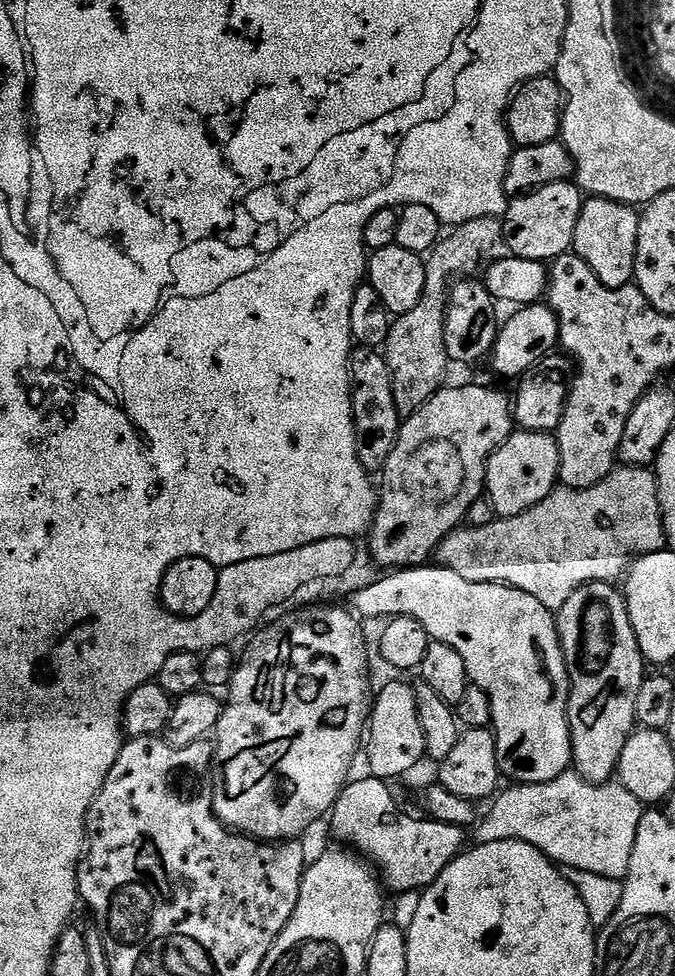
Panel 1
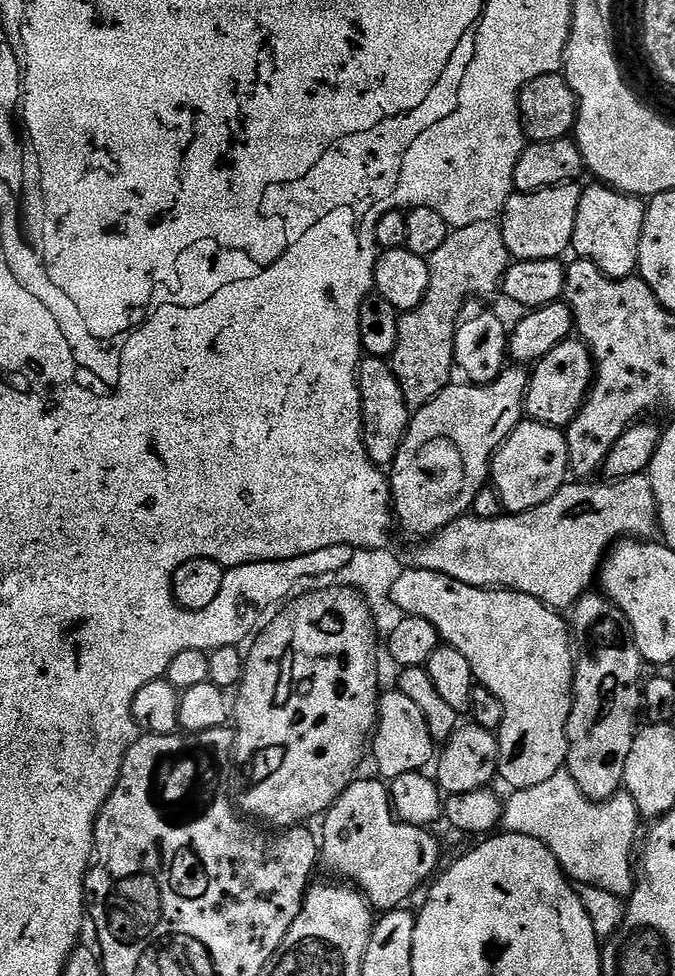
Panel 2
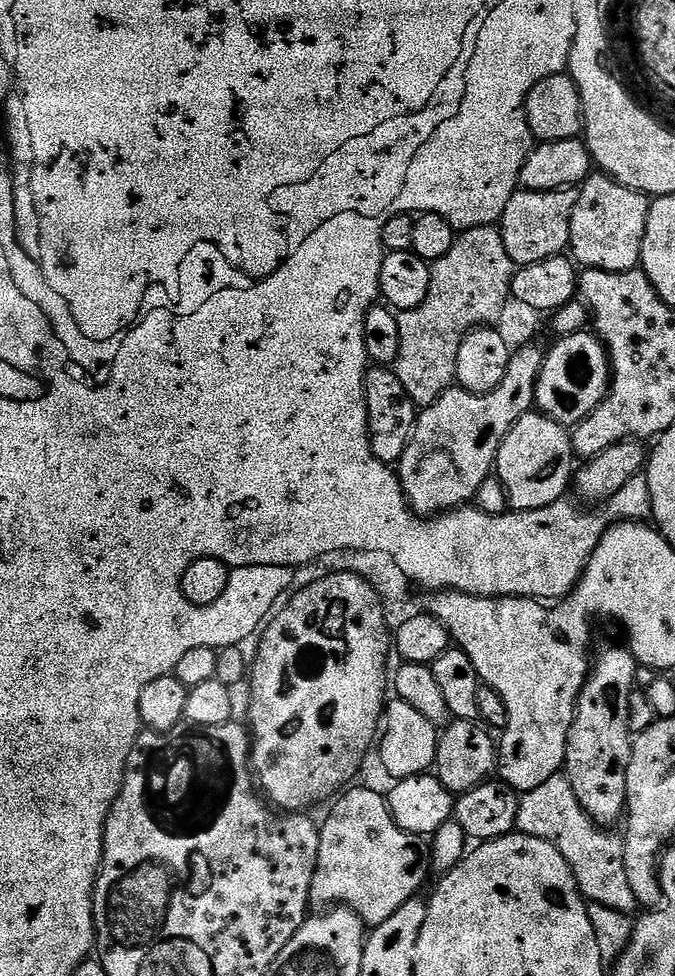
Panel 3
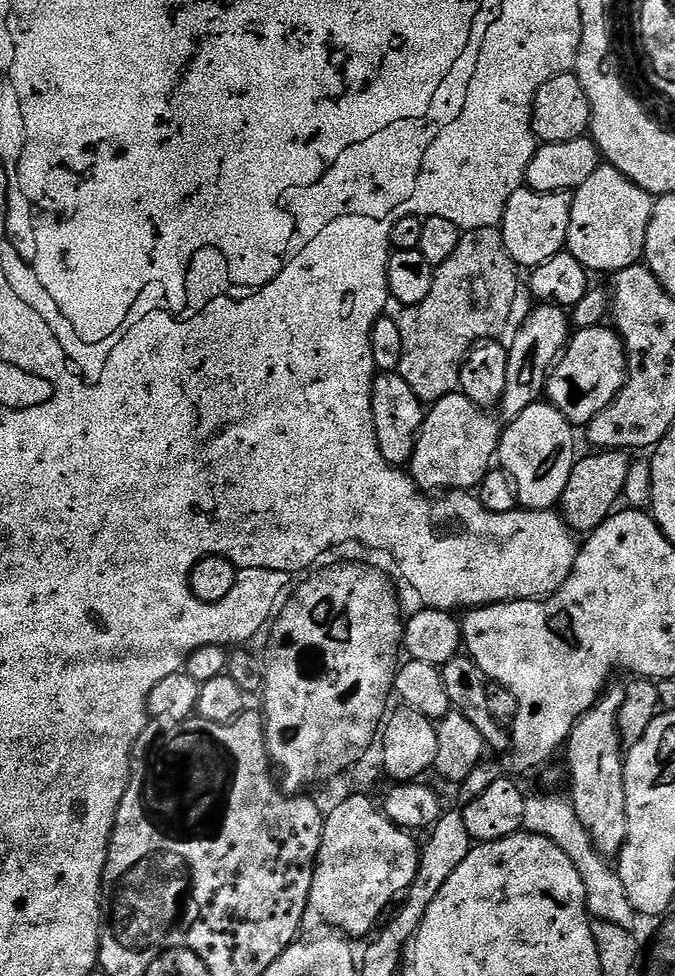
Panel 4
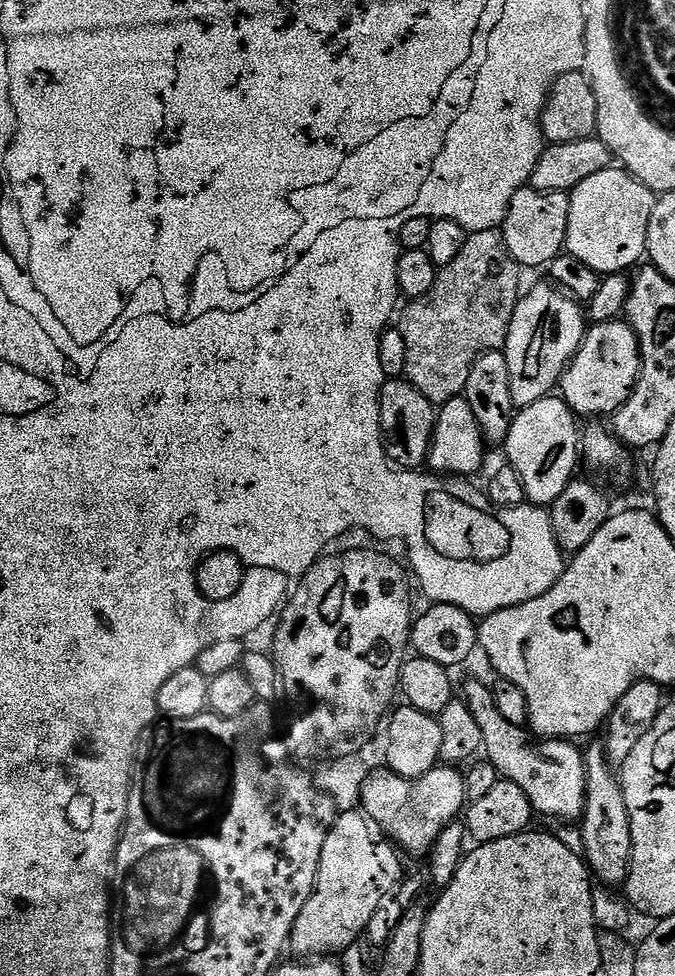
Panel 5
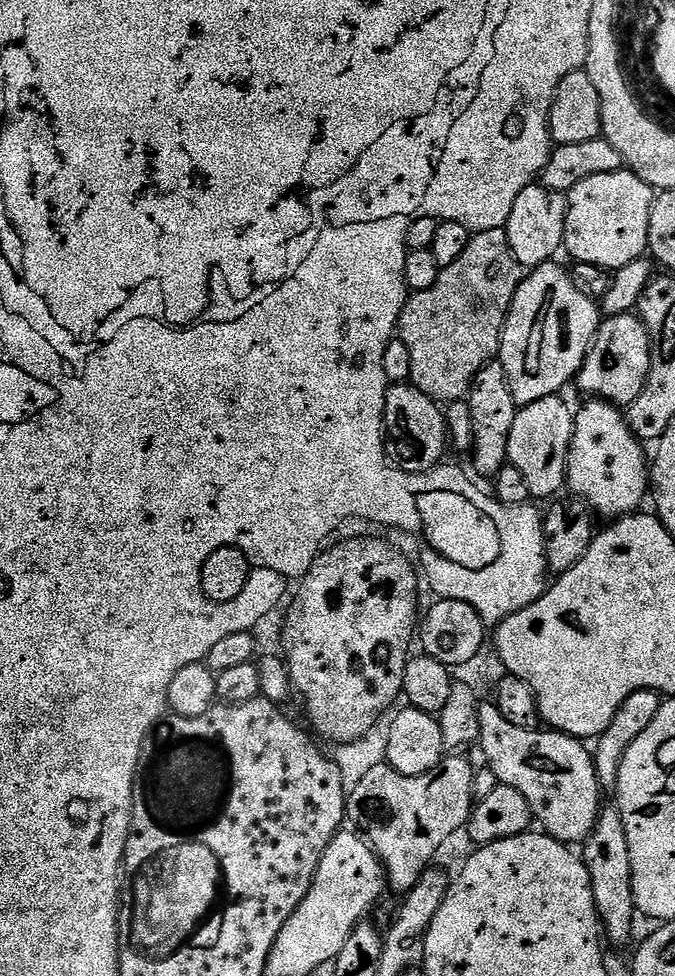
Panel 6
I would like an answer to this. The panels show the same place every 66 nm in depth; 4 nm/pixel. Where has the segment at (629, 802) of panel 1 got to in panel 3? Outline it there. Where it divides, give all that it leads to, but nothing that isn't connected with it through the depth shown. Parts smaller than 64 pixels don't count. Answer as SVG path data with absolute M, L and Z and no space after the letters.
M562 774L552 776L542 786L521 795L517 829L530 837L542 838L554 845L566 858L580 893L593 904L606 906L612 910L631 915L638 908L634 890L630 887L624 860L624 840L612 830L594 823L582 810L581 803L574 795L567 777Z

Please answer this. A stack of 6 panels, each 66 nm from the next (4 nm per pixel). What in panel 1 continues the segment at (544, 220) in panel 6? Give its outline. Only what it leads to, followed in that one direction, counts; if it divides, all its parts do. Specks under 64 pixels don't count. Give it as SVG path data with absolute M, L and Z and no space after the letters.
M575 183L551 184L537 188L535 192L526 192L508 201L508 211L504 213L504 233L508 243L508 251L517 260L543 260L551 262L565 255L572 248L574 230L578 226L578 214L584 204L585 197Z

